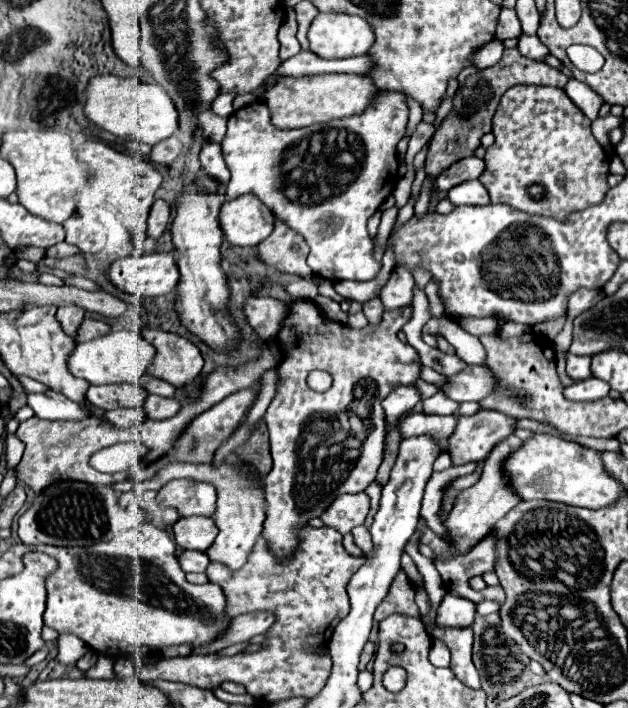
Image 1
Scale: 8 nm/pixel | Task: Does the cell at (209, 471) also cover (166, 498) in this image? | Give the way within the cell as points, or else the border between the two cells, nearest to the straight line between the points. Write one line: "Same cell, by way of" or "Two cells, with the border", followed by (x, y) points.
Two cells, with the border (160, 491), (160, 488), (168, 484), (168, 482), (180, 478), (190, 478), (191, 480), (196, 480), (196, 482), (209, 482), (215, 487), (215, 491)

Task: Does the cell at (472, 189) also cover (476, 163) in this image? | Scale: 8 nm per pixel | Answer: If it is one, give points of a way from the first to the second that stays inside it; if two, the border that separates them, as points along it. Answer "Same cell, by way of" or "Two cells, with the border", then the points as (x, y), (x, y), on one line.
Two cells, with the border (447, 193), (448, 190), (450, 190), (450, 188), (456, 187), (458, 184), (464, 183), (466, 180), (478, 179)

